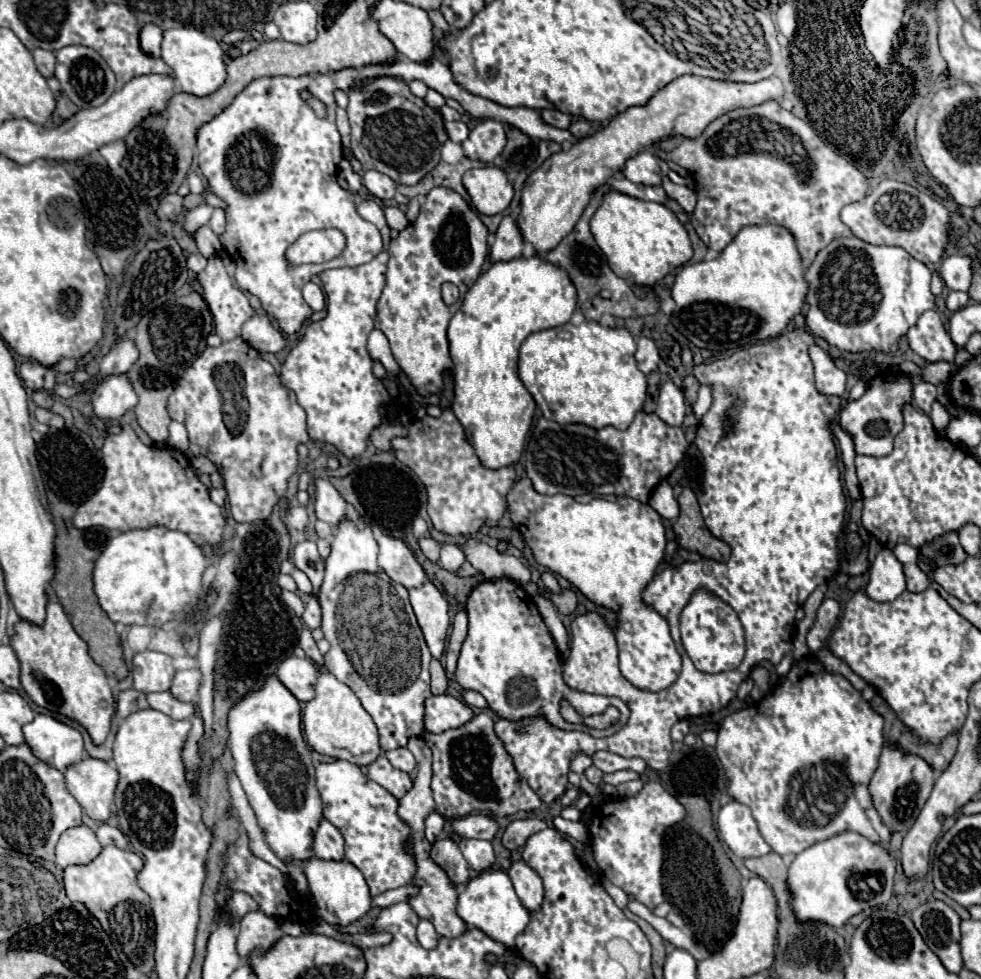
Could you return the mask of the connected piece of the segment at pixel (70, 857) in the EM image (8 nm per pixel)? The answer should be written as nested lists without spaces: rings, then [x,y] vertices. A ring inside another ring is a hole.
[[[86,825],[72,827],[64,831],[56,845],[56,865],[60,869],[66,869],[70,865],[88,865],[94,861],[102,851],[102,845],[98,843],[92,829]]]

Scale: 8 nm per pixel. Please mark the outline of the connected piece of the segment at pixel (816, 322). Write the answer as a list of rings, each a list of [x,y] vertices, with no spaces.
[[[858,237],[834,239],[830,245],[818,251],[816,259],[806,269],[804,279],[808,283],[808,313],[804,319],[808,331],[814,337],[824,339],[830,347],[846,353],[896,353],[900,347],[900,337],[908,333],[924,311],[934,309],[934,295],[930,293],[932,273],[924,263],[916,261],[900,247],[876,247]]]

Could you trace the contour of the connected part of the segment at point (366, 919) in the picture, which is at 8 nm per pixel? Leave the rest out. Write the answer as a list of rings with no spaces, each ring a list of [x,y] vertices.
[[[374,907],[374,909],[370,909],[362,919],[358,919],[358,921],[354,921],[354,923],[350,923],[350,925],[346,925],[346,927],[340,927],[340,925],[334,925],[334,929],[340,929],[342,933],[364,933],[372,923],[374,923],[374,919],[376,919],[376,915],[378,915],[378,907]]]

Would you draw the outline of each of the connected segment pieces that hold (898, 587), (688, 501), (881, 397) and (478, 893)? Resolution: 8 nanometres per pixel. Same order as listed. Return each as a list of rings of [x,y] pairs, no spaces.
[[[882,549],[872,567],[870,567],[870,581],[866,585],[866,595],[874,601],[894,601],[898,595],[904,593],[904,571],[900,561],[894,557],[892,551]]]
[[[684,487],[680,497],[680,517],[674,523],[674,533],[678,543],[688,549],[696,551],[702,557],[714,559],[714,561],[728,561],[730,559],[730,547],[716,539],[704,525],[700,505],[696,501],[696,495],[690,487]]]
[[[884,373],[874,377],[868,383],[868,391],[856,399],[848,401],[840,409],[840,427],[852,435],[852,441],[856,445],[858,455],[870,455],[870,457],[884,457],[890,455],[894,449],[894,437],[904,429],[904,419],[900,407],[912,399],[912,383],[906,375],[898,373]]]
[[[484,871],[470,879],[458,895],[458,915],[466,921],[468,927],[476,927],[484,931],[490,939],[502,943],[506,949],[514,947],[516,935],[524,931],[530,921],[528,911],[524,911],[518,895],[514,893],[512,881],[504,871]]]

